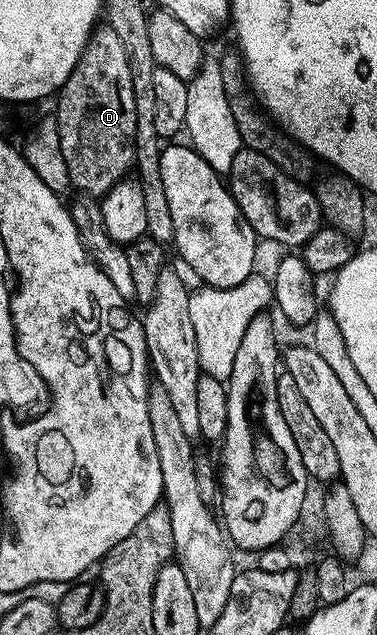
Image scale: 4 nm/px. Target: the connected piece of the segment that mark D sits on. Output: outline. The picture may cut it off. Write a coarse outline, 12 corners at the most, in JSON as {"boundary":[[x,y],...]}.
{"boundary":[[102,23],[56,94],[70,184],[101,199],[134,165],[124,43]]}

